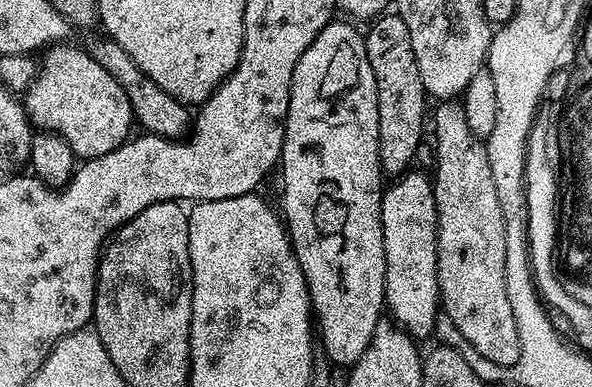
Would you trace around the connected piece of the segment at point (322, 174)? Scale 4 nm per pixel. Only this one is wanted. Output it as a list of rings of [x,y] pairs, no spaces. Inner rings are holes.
[[[333,20],[320,35],[302,52],[298,64],[294,68],[294,76],[290,84],[290,108],[284,125],[284,147],[280,153],[279,169],[284,169],[284,210],[282,218],[286,223],[288,237],[292,239],[292,251],[296,254],[298,264],[302,268],[302,276],[308,285],[308,298],[312,301],[314,326],[318,331],[318,342],[324,345],[324,354],[333,367],[350,368],[366,352],[370,344],[370,336],[374,336],[374,328],[382,321],[385,313],[384,281],[386,280],[386,252],[382,236],[382,200],[386,189],[386,175],[380,169],[380,153],[378,152],[378,88],[374,80],[374,68],[370,68],[370,60],[366,56],[363,37],[347,21]]]

